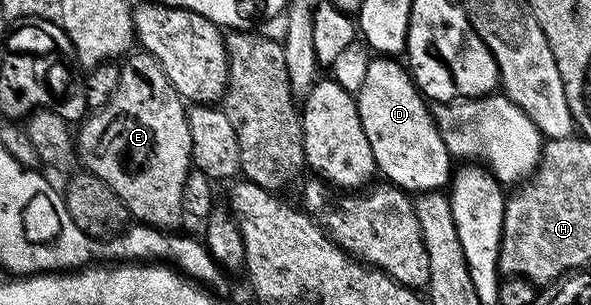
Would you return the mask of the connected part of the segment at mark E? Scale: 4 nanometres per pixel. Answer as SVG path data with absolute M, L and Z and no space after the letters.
M144 50L126 55L121 64L119 86L115 86L115 94L111 94L109 101L96 109L95 114L82 119L79 127L81 129L76 129L75 132L78 161L83 165L84 171L95 174L103 182L107 182L111 190L115 190L134 221L162 230L177 230L182 227L183 182L187 182L187 174L193 163L191 132L187 126L187 104L175 90L175 86L171 86L167 74L163 72L163 66L159 66L153 55Z

